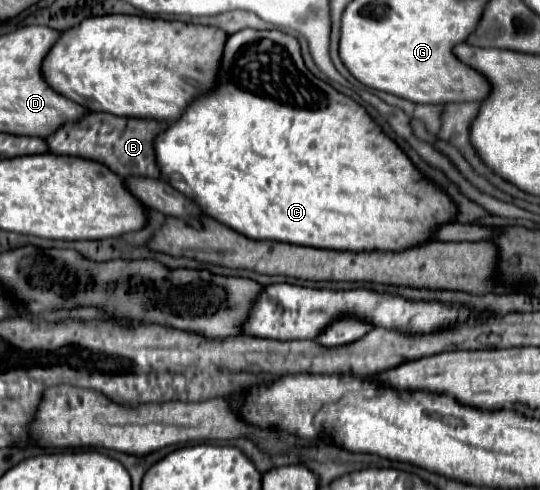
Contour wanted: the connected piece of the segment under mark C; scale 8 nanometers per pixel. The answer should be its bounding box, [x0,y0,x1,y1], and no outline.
[154,29,458,251]

